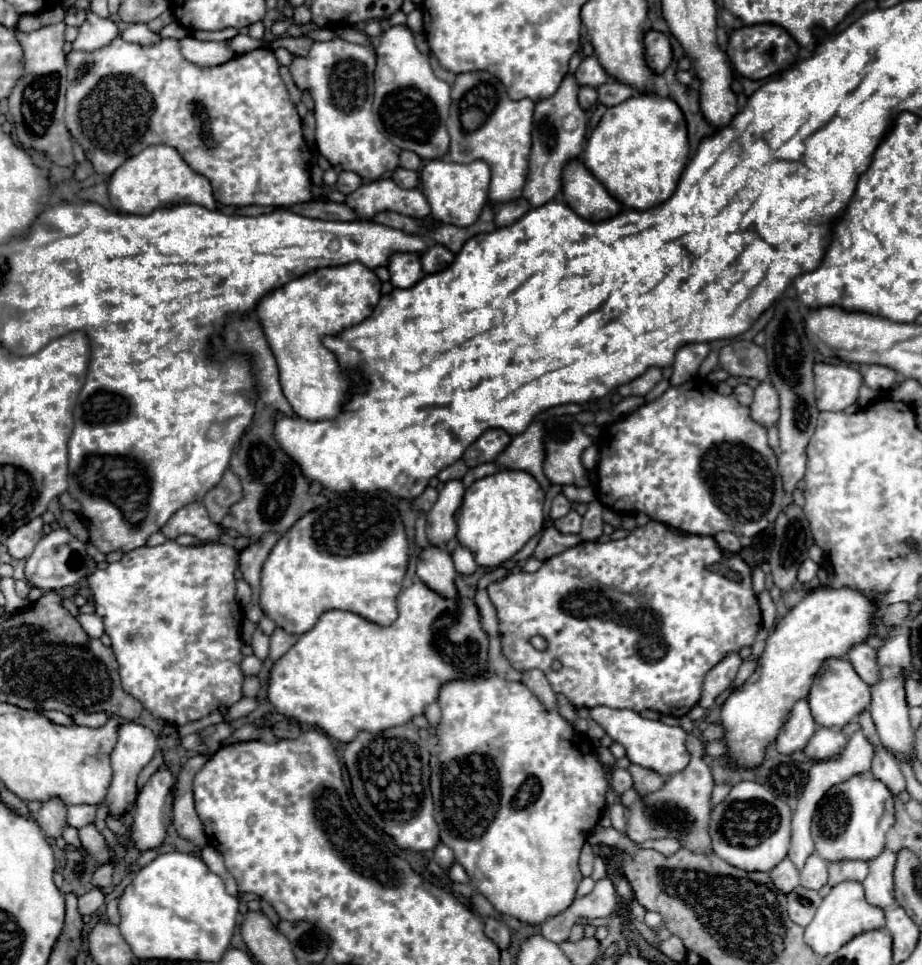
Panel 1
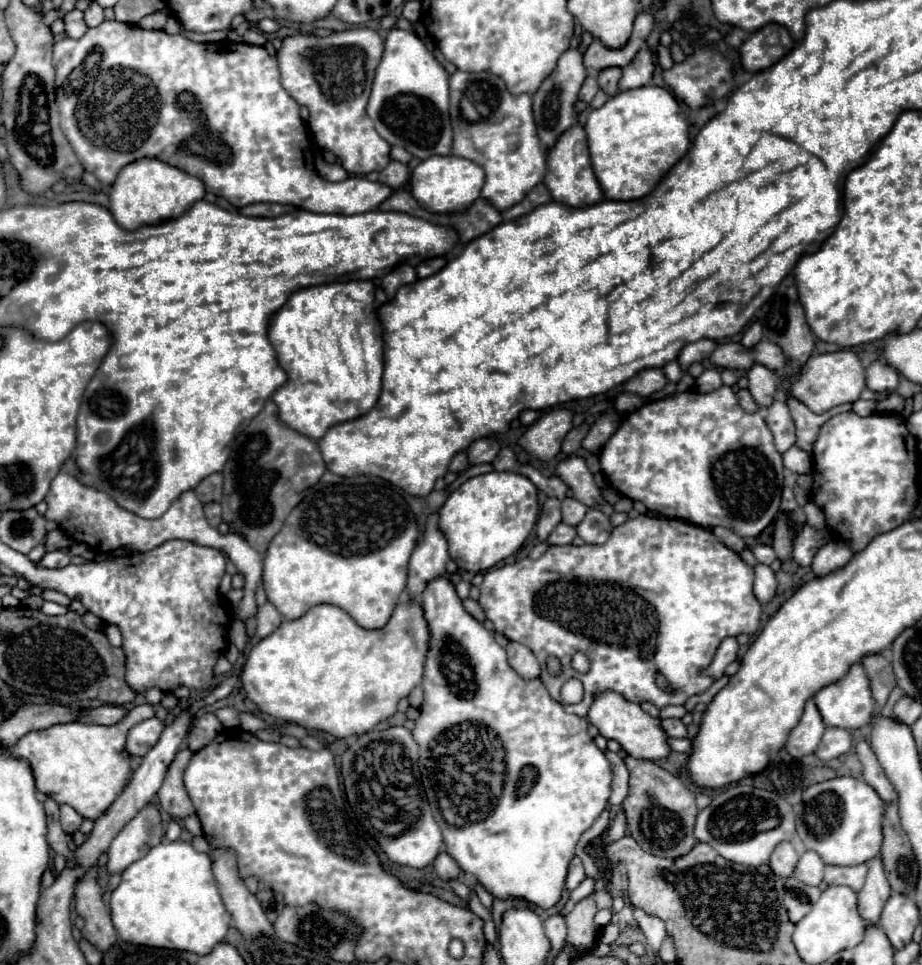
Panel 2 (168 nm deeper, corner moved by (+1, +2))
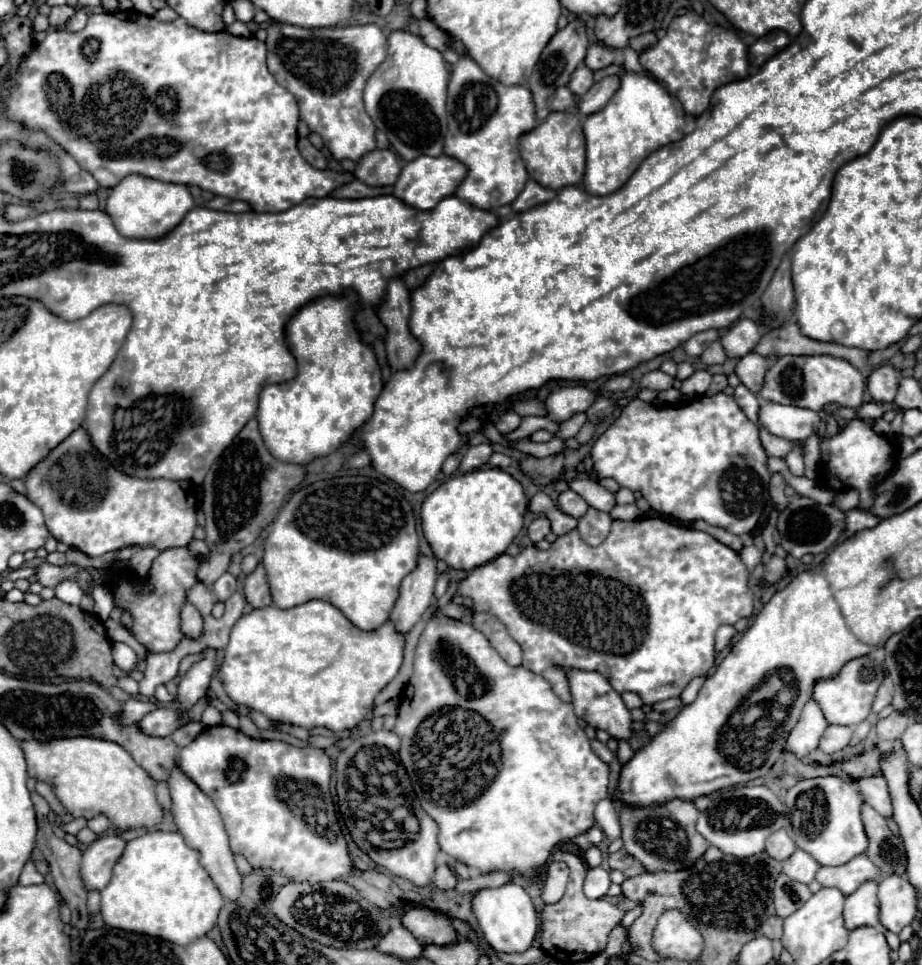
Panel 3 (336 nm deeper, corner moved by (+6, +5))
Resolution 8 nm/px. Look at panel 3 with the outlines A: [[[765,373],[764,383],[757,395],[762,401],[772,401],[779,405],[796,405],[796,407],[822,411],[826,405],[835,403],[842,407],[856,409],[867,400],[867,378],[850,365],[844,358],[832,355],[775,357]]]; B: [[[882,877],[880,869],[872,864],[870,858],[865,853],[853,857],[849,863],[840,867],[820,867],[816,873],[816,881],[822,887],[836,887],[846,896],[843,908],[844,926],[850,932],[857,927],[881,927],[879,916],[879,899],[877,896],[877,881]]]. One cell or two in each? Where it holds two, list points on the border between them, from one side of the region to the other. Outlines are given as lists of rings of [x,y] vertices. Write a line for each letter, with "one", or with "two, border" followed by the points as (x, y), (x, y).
A: one
B: two, border (876, 881), (867, 880), (846, 896)

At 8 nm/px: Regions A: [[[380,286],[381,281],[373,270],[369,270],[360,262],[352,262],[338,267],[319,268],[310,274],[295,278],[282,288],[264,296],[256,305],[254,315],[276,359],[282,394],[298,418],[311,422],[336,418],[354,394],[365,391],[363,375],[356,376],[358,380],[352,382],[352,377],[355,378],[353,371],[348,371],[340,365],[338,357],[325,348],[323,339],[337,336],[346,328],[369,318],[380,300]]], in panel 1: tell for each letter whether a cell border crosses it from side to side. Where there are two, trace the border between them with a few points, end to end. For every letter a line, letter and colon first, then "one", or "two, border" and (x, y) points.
A: one

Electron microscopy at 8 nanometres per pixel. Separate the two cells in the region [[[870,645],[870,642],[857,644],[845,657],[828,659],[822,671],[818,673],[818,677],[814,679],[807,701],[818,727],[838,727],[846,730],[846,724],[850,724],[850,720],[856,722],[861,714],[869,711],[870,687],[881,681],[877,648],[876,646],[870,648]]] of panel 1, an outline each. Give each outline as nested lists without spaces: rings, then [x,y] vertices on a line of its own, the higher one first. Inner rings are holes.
[[[870,642],[857,644],[847,652],[846,657],[862,681],[872,687],[881,681],[881,675],[877,648],[870,648],[870,645]]]
[[[845,656],[826,661],[822,671],[814,679],[814,685],[808,693],[807,701],[813,711],[814,721],[818,723],[818,727],[838,727],[846,730],[846,724],[850,724],[850,720],[856,722],[861,714],[869,711],[871,691],[870,686],[862,681],[862,678],[856,673],[856,670]]]

